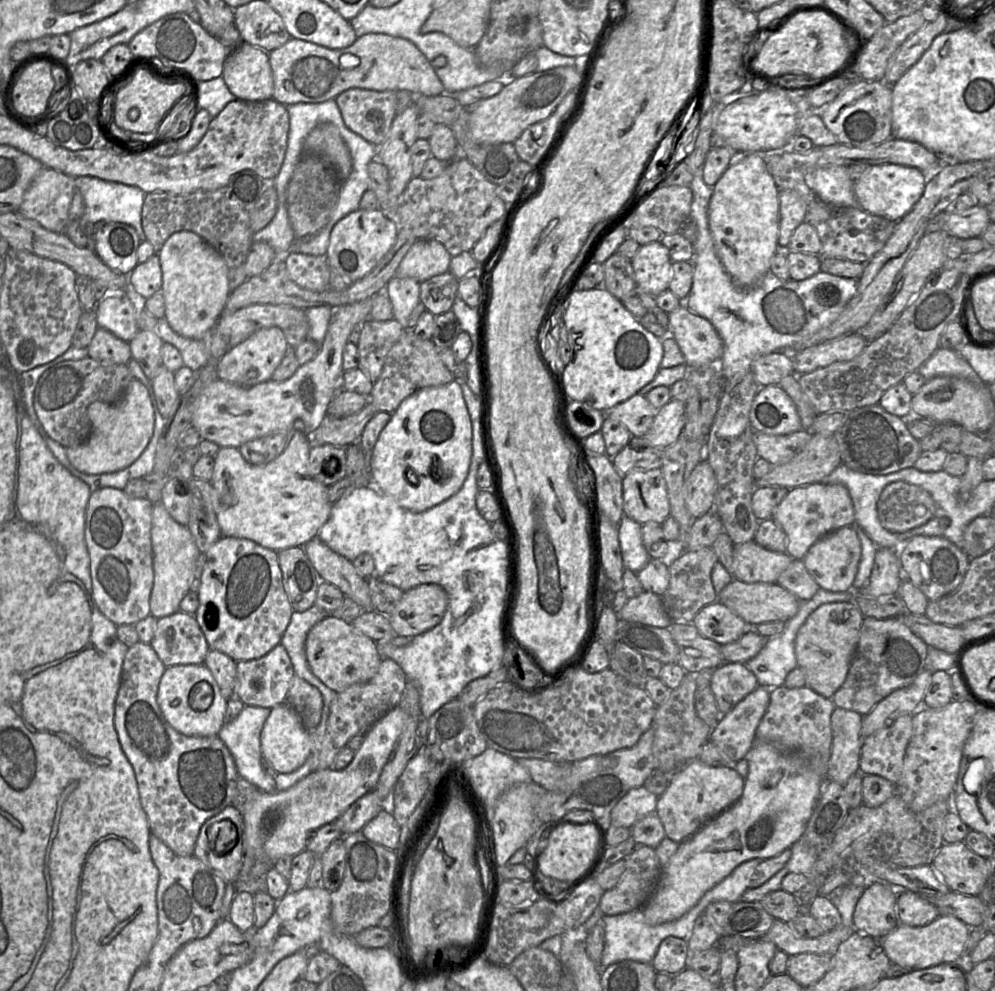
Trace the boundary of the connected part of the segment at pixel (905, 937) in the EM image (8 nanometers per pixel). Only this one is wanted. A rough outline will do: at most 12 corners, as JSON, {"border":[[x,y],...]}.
{"border":[[952,915],[878,939],[912,969],[963,960],[970,927]]}

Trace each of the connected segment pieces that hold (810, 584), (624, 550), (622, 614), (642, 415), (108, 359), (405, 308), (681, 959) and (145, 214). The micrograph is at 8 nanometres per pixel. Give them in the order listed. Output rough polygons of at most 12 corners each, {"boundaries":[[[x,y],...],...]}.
{"boundaries":[[[792,559],[776,583],[800,601],[820,588],[803,561]],[[624,515],[618,533],[624,568],[651,560],[642,524]],[[649,591],[628,599],[618,620],[667,628],[673,622],[661,596]],[[636,394],[602,412],[625,425],[632,437],[643,437],[657,411]],[[98,327],[88,356],[127,364],[129,343]],[[395,275],[386,292],[394,319],[407,327],[421,301],[420,283]],[[668,937],[651,964],[657,973],[687,968],[688,942]],[[252,170],[214,191],[147,193],[157,254],[194,232],[224,258],[232,292],[248,278],[250,213],[268,182]]]}

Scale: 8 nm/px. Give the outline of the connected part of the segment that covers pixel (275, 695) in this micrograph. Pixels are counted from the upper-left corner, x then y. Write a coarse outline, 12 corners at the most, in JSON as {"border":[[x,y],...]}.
{"border":[[280,643],[237,661],[234,696],[272,709],[285,703],[294,675]]}

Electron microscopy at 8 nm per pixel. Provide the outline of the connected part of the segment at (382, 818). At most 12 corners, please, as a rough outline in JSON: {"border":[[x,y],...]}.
{"border":[[385,809],[361,832],[389,850],[398,848],[401,829]]}

